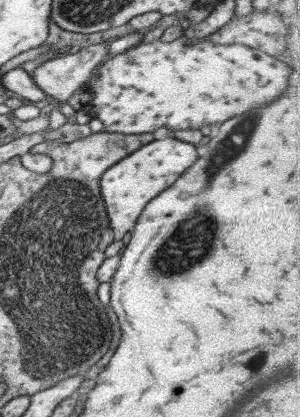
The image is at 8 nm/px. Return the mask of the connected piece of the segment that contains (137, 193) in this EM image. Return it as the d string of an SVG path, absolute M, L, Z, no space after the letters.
M160 139L140 147L103 173L100 191L108 211L109 223L114 229L113 239L120 241L128 232L133 231L146 204L168 189L196 159L198 153L194 145L178 139Z

